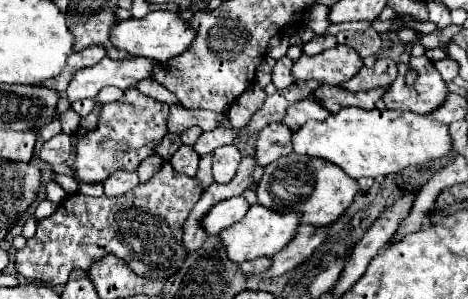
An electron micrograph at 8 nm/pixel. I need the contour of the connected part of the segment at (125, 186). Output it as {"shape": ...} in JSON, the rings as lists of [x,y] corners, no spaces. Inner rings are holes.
{"shape":[[[115,170],[115,174],[111,174],[107,182],[103,182],[107,196],[121,196],[131,188],[135,188],[137,184],[139,184],[137,172],[129,172],[129,170]]]}

